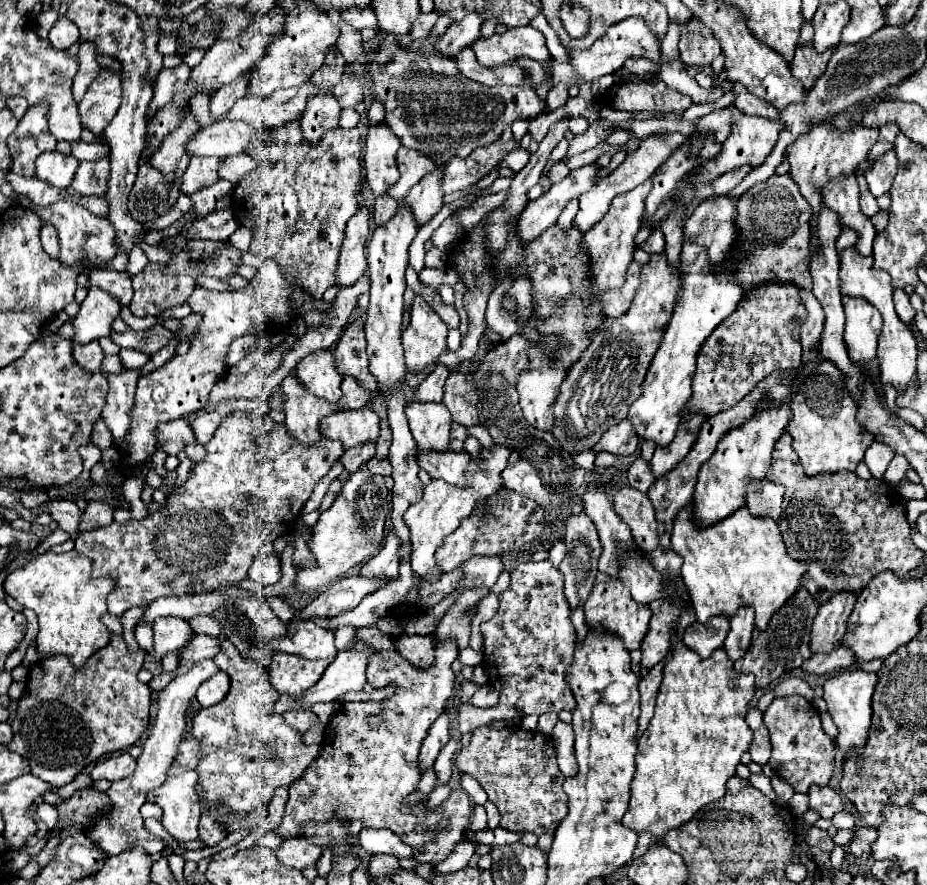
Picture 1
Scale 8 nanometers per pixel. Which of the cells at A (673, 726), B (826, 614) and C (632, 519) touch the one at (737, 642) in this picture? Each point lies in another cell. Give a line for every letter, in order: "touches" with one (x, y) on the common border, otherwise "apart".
A: touches (727, 655)
B: apart
C: apart

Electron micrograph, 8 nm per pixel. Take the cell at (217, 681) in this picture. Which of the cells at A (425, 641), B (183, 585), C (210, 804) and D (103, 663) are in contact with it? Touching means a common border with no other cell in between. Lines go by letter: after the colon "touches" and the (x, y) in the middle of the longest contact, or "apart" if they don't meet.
A: apart
B: apart
C: touches (227, 691)
D: apart

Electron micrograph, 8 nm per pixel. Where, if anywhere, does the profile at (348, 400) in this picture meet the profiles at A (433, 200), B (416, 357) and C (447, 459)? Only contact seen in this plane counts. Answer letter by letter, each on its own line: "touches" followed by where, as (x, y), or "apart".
A: apart
B: apart
C: apart

